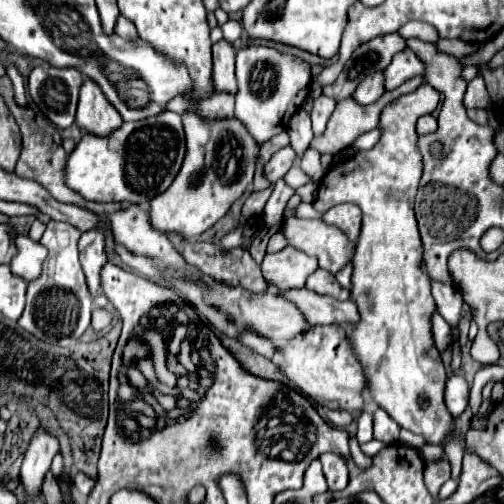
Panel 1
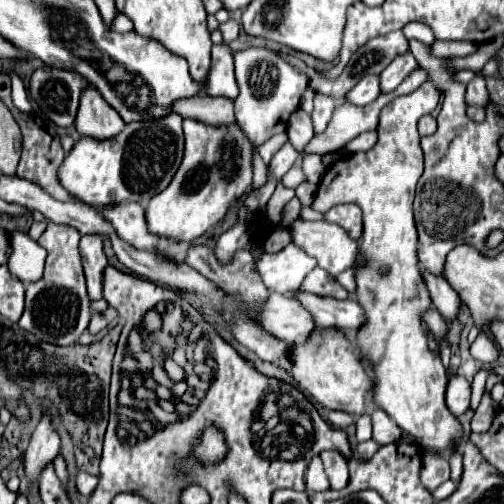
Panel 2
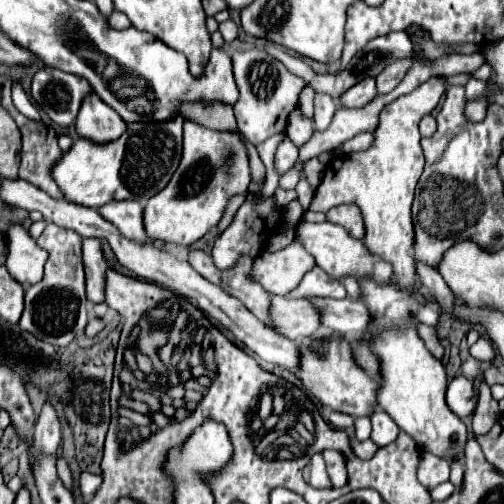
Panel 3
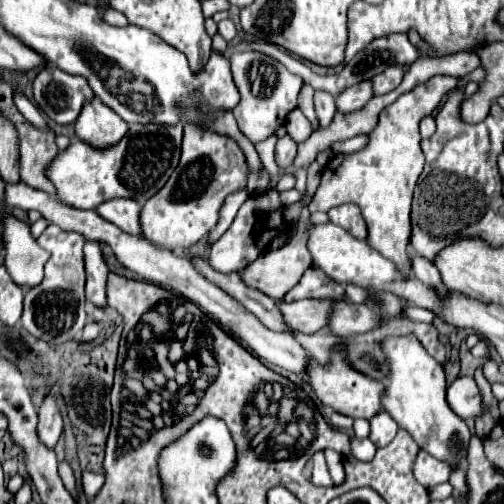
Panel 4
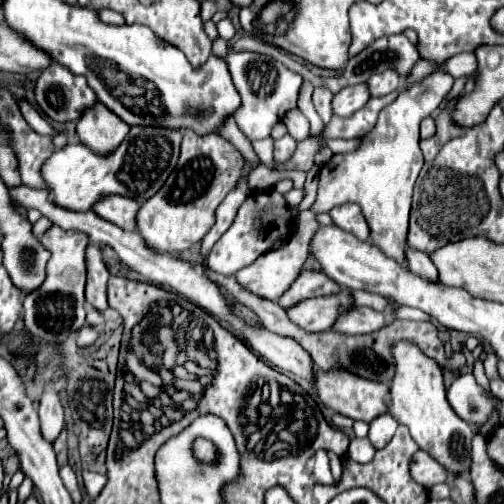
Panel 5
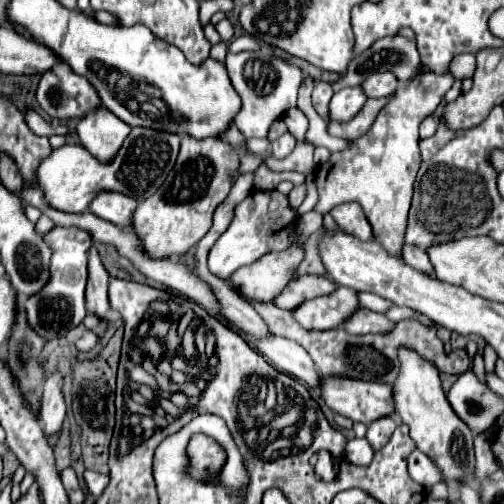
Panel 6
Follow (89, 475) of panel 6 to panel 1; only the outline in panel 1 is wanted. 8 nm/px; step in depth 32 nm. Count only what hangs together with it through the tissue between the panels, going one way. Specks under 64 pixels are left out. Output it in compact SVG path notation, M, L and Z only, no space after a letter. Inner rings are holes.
M78 472L78 474L74 476L74 488L76 488L80 494L88 496L88 494L90 494L90 490L94 488L94 480L90 480L86 474Z

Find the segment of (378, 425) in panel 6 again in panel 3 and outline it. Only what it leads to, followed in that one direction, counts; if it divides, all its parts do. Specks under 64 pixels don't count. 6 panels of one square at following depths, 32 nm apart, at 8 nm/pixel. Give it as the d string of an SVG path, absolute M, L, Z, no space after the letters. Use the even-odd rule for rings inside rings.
M376 410L372 416L372 440L378 446L386 446L390 442L394 442L400 434L400 428L396 426L396 422L384 412L384 410Z

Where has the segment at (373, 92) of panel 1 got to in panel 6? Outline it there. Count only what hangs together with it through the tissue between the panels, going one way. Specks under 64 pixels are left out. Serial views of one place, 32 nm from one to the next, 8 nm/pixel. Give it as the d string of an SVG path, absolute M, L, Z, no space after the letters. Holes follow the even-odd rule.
M360 86L338 90L330 100L330 120L350 120L364 106L366 100L368 96Z

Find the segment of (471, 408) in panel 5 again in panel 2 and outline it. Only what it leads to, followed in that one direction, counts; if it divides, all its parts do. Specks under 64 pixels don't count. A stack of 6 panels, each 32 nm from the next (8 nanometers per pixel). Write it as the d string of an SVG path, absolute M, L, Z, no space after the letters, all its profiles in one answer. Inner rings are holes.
M454 374L448 380L446 406L454 416L462 416L470 408L470 382L464 376Z

